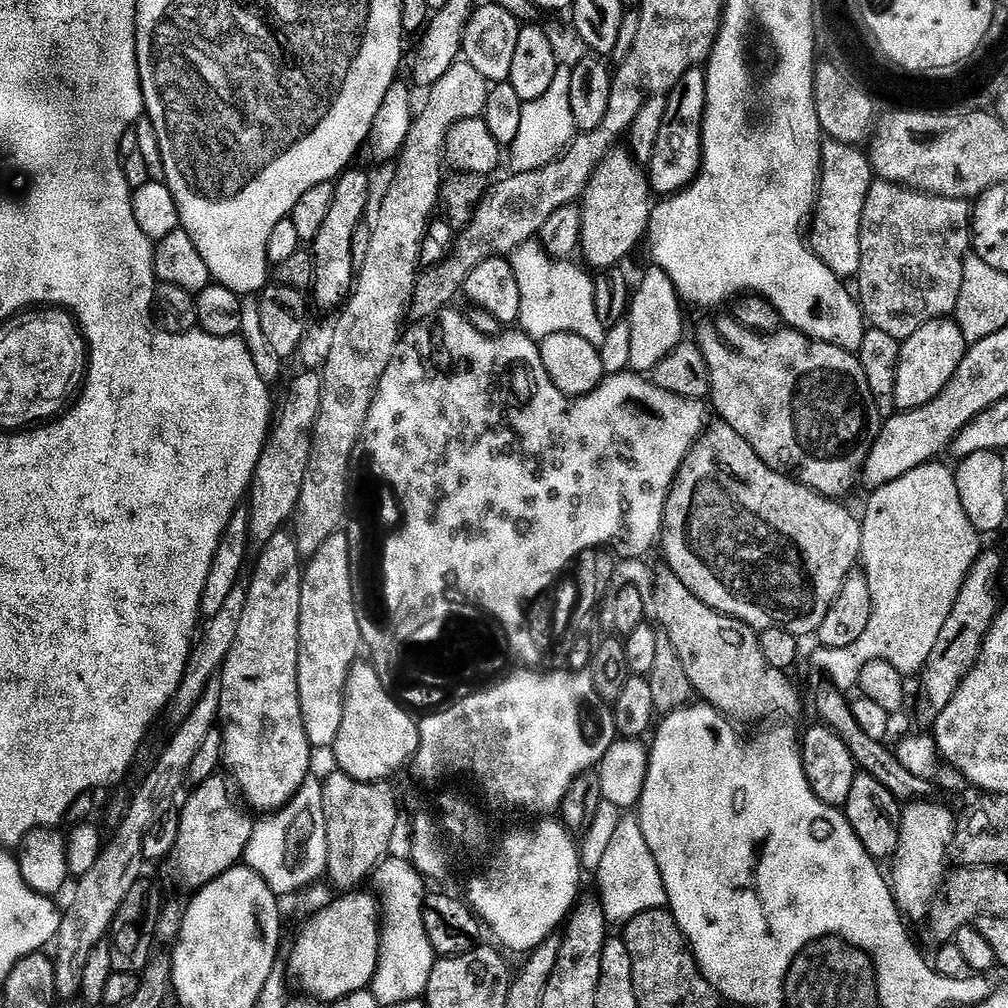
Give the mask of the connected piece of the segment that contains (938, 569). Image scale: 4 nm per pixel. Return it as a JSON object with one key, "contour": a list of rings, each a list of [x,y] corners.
{"contour":[[[920,464],[896,481],[877,487],[874,493],[876,509],[862,516],[862,568],[868,571],[866,579],[872,599],[872,617],[866,634],[860,639],[860,648],[856,648],[856,664],[860,664],[860,660],[885,660],[900,673],[920,674],[928,661],[937,655],[942,644],[940,635],[945,634],[952,619],[963,584],[981,559],[982,536],[962,506],[955,471],[944,464]]]}

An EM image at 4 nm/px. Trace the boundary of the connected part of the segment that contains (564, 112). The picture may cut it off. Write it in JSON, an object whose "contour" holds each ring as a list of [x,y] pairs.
{"contour":[[[557,69],[547,93],[537,100],[523,103],[519,130],[516,132],[516,140],[510,148],[516,172],[545,168],[550,162],[559,159],[575,139],[578,129],[573,106],[570,104],[570,86],[572,85],[571,69]]]}

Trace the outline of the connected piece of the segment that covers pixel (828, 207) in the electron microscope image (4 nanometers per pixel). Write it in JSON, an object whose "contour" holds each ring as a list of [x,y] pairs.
{"contour":[[[836,146],[833,152],[827,153],[824,160],[824,171],[822,174],[821,190],[818,197],[818,209],[814,220],[814,244],[824,244],[828,226],[836,228],[836,232],[844,230],[846,234],[840,232],[842,244],[846,244],[846,236],[850,232],[860,232],[863,224],[864,207],[866,206],[868,192],[874,183],[874,169],[872,161],[863,151],[852,146]]]}

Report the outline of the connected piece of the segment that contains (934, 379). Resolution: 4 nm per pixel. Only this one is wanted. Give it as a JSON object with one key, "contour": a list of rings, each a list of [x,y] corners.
{"contour":[[[941,318],[903,341],[900,366],[896,371],[895,407],[900,410],[916,409],[935,399],[954,378],[969,347],[959,323],[952,318]]]}

